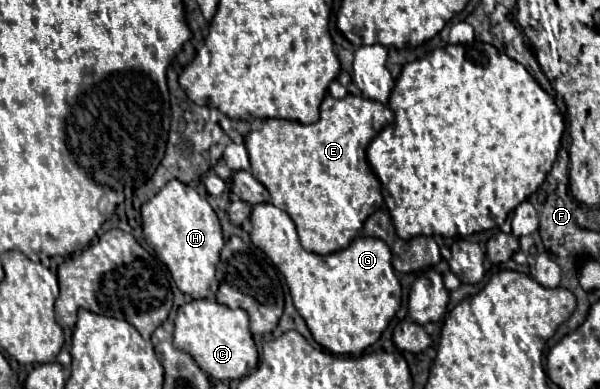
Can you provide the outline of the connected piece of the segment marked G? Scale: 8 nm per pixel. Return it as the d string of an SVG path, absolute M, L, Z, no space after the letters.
M255 204L251 212L251 242L263 250L271 259L273 265L285 276L285 282L291 290L293 304L297 312L307 322L315 342L319 342L323 348L327 348L333 354L361 354L367 346L375 344L381 336L381 332L387 328L389 320L395 316L401 304L401 284L393 272L391 266L391 250L389 246L379 238L359 236L355 238L347 248L321 256L303 250L299 244L299 236L295 230L293 220L287 212L273 204Z

